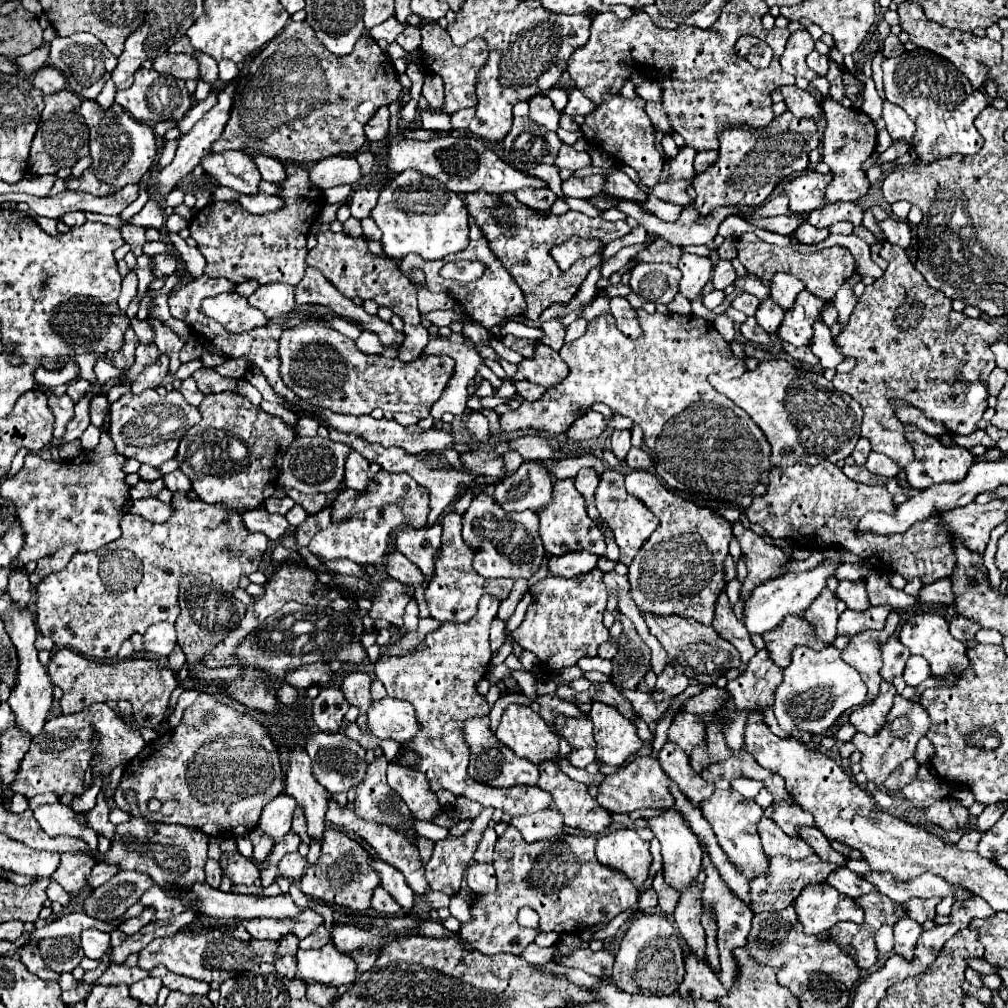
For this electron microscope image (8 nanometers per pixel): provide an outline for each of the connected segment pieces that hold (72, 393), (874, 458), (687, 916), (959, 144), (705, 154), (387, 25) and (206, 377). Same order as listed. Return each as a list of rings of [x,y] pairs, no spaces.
[[[79,379],[77,383],[73,383],[69,389],[67,389],[67,395],[77,403],[83,395],[85,395],[85,391],[87,391],[87,387],[89,387],[89,381],[83,381],[83,379]]]
[[[873,451],[869,453],[865,467],[867,467],[871,473],[875,473],[875,475],[883,475],[883,477],[895,477],[897,471],[899,471],[899,467],[897,467],[889,457],[877,455],[877,453],[873,453]]]
[[[703,871],[697,875],[697,879],[691,883],[691,887],[681,895],[679,905],[673,913],[677,929],[681,937],[685,939],[689,953],[693,953],[697,959],[705,957],[705,931],[701,927],[701,883],[705,875]]]
[[[925,49],[905,51],[901,57],[883,61],[883,81],[887,99],[901,105],[917,127],[913,145],[921,163],[933,163],[955,153],[977,155],[981,151],[983,137],[973,121],[989,101],[981,89],[969,85],[969,79],[951,61]]]
[[[701,151],[695,155],[695,171],[701,173],[703,169],[707,169],[717,157],[717,151]]]
[[[389,17],[387,21],[379,23],[377,27],[371,27],[369,29],[369,37],[375,39],[375,41],[393,43],[401,31],[403,31],[403,25],[399,21],[395,21],[395,17]]]
[[[199,369],[193,373],[197,387],[209,395],[209,393],[219,393],[219,391],[237,391],[237,383],[235,379],[229,377],[221,377],[217,371],[213,369]]]

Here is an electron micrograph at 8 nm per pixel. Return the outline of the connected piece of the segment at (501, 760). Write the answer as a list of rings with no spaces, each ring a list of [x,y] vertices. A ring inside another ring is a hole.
[[[473,717],[469,721],[465,721],[465,741],[471,745],[471,763],[469,763],[469,775],[475,781],[481,781],[485,785],[493,785],[493,787],[513,787],[513,785],[537,785],[537,773],[539,767],[529,761],[529,759],[521,759],[517,757],[511,749],[507,749],[505,745],[501,745],[497,741],[497,737],[491,733],[489,727],[489,717]]]

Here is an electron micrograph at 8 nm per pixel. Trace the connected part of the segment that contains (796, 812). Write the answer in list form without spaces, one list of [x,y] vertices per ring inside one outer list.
[[[783,801],[777,805],[773,813],[773,821],[777,821],[779,827],[783,827],[783,831],[793,839],[799,839],[801,827],[813,827],[813,819],[809,817],[809,813],[805,813],[803,809],[797,809],[797,805],[791,805],[789,801]]]

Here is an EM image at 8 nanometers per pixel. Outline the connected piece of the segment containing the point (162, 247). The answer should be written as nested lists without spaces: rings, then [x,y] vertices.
[[[161,241],[146,242],[142,247],[143,253],[149,256],[156,254],[167,253],[168,244]]]

